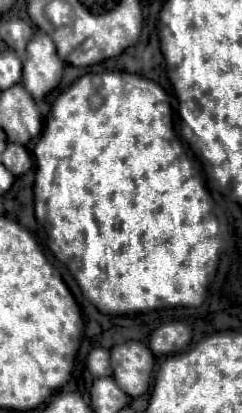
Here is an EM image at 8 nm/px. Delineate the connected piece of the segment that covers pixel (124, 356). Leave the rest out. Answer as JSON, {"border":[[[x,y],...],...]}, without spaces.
{"border":[[[127,341],[111,349],[113,379],[129,397],[141,397],[149,389],[155,357],[141,341]]]}

